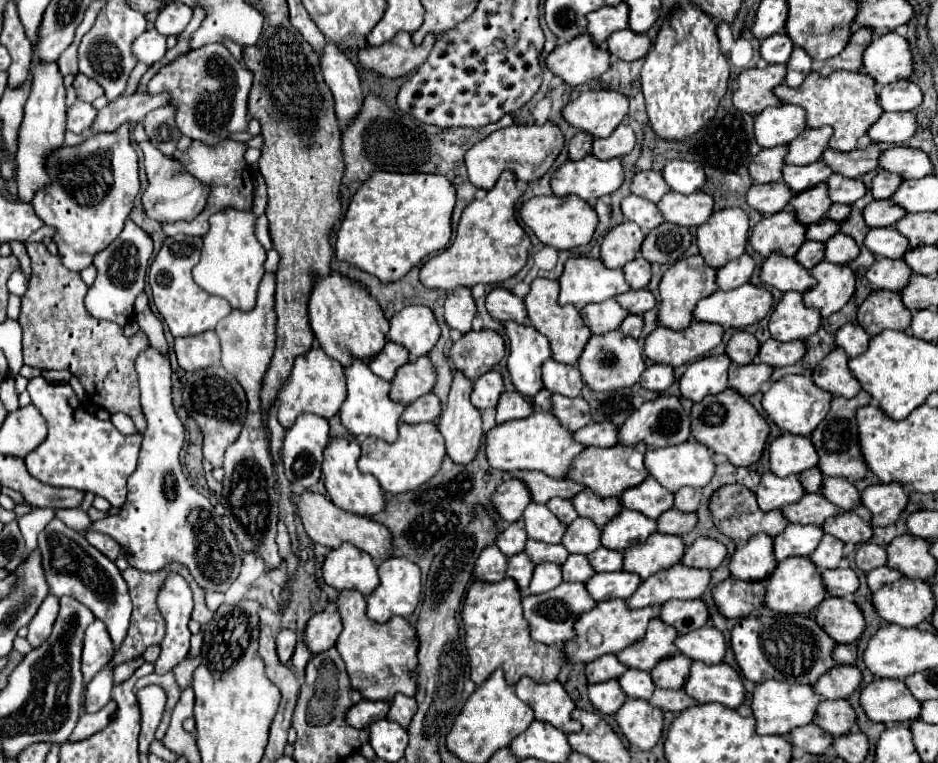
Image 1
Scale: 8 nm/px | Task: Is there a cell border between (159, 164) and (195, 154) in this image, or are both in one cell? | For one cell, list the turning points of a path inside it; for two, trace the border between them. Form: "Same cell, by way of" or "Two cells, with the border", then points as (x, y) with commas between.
Two cells, with the border (160, 223), (194, 220), (203, 211), (209, 195), (209, 187), (205, 186), (194, 176), (184, 173), (181, 163), (177, 162), (172, 156)

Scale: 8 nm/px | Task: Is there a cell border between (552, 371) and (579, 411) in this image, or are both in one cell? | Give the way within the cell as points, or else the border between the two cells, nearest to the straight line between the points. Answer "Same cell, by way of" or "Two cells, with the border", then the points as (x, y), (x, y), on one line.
Two cells, with the border (551, 393), (562, 394), (563, 396), (568, 396), (571, 398), (581, 395)

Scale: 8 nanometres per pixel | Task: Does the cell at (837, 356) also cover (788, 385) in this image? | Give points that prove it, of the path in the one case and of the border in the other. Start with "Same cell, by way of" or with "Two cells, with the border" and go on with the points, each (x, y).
Two cells, with the border (811, 376), (812, 381), (819, 388), (822, 388), (823, 390), (829, 392), (829, 394), (832, 394), (832, 397)

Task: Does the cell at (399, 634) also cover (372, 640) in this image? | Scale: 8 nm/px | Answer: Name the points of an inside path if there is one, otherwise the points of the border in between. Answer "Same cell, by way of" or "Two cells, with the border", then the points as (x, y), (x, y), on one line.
Same cell, by way of (388, 641)

